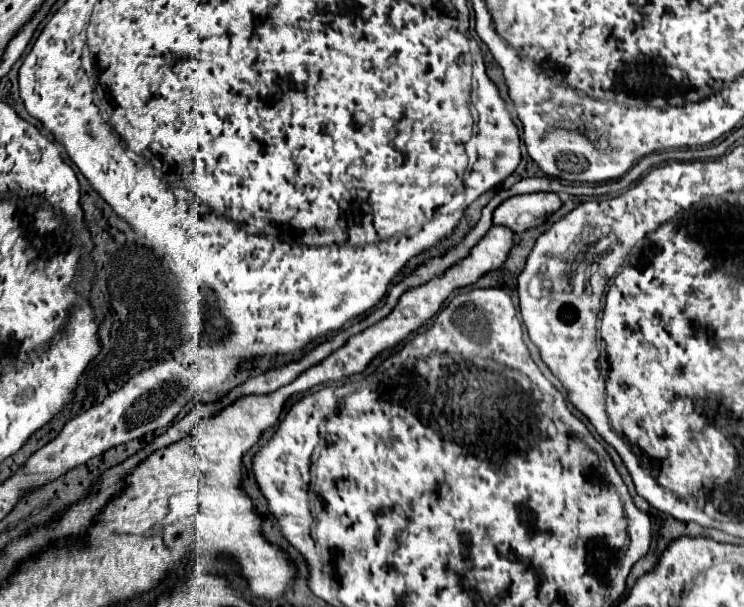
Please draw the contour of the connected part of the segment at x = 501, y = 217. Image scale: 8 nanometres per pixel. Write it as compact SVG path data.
M552 192L512 196L494 210L492 224L506 226L512 232L524 232L544 224L556 210L560 210L560 206L560 196Z

